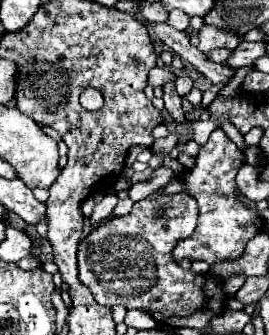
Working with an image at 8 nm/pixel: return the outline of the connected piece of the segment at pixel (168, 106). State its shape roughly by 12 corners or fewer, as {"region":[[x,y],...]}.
{"region":[[175,84],[163,86],[163,102],[169,116],[179,124],[177,132],[185,128],[185,112]]}

